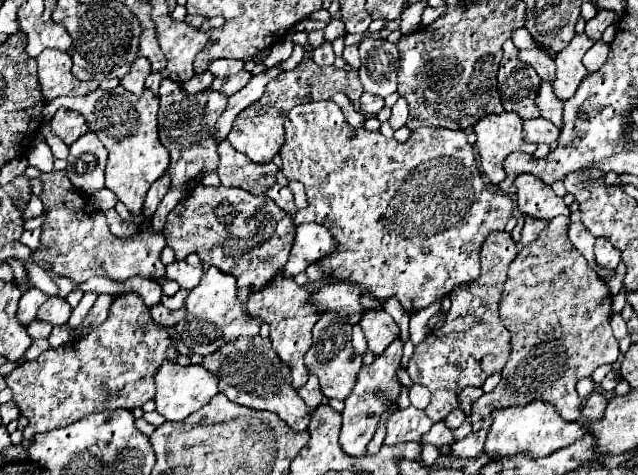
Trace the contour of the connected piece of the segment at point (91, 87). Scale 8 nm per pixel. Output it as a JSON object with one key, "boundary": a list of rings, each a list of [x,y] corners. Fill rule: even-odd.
{"boundary":[[[45,49],[37,57],[39,65],[39,81],[43,87],[43,97],[47,101],[61,97],[61,95],[87,95],[99,87],[99,83],[93,81],[79,81],[71,73],[71,57],[69,53],[57,51],[57,49]]]}

